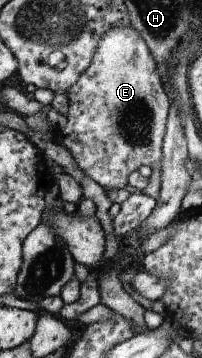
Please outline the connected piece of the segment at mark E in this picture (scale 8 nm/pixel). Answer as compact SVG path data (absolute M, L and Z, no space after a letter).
M133 26L110 28L102 35L96 46L92 64L88 65L76 84L66 90L66 94L69 108L65 118L68 122L58 131L56 142L65 146L78 168L98 182L105 191L126 188L128 176L140 166L162 168L162 147L171 100L159 76L156 60L146 41Z

